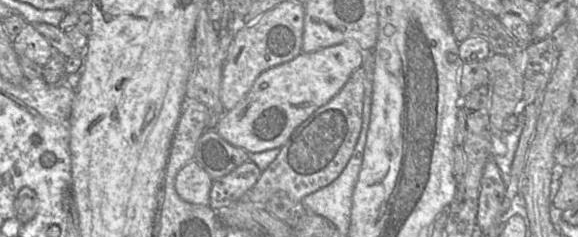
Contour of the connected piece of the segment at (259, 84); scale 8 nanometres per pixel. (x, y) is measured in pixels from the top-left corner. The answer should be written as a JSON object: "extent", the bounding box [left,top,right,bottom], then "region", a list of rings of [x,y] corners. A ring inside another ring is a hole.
{"extent":[218,43,363,153],"region":[[[340,43],[311,53],[301,52],[294,59],[263,71],[238,104],[218,121],[218,134],[230,144],[249,153],[278,148],[315,110],[328,103],[344,86],[350,75],[363,64],[363,53],[355,43]]]}

